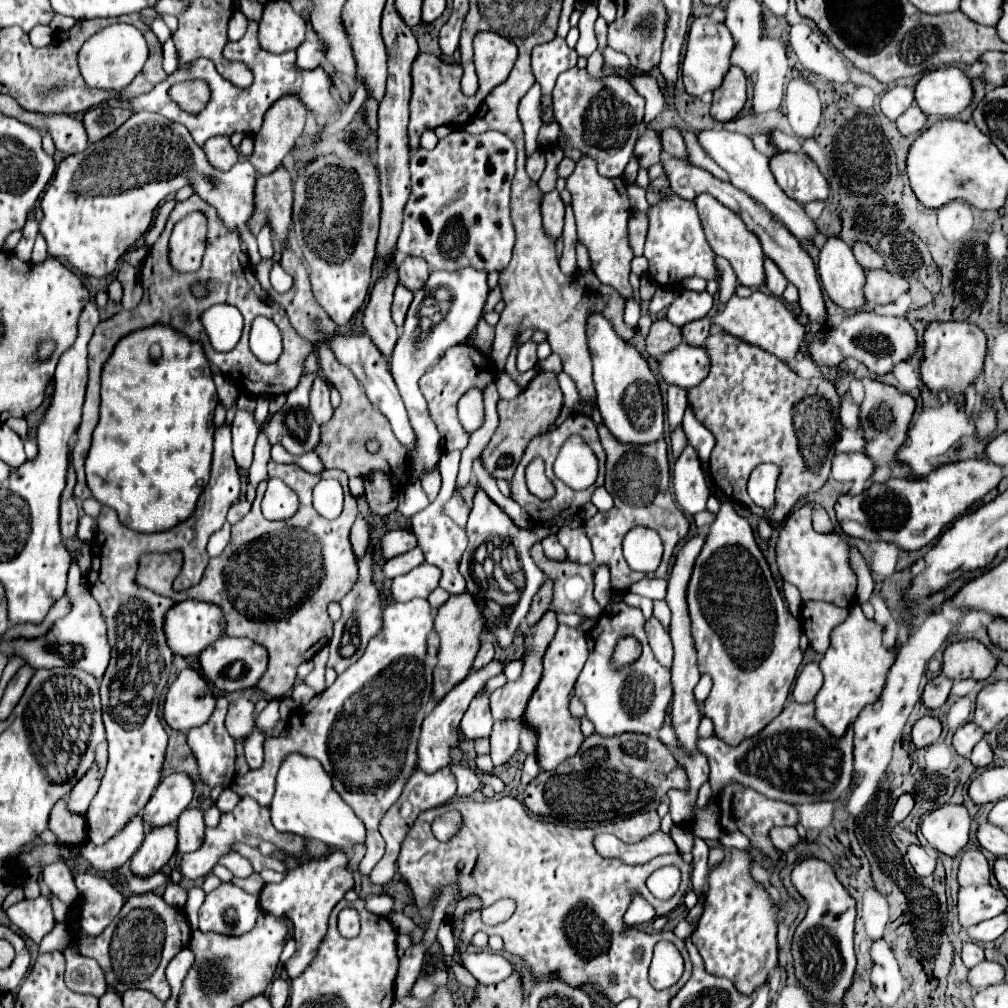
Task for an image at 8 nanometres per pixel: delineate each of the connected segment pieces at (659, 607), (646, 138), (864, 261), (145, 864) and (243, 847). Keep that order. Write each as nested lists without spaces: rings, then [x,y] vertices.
[[[655,602],[653,614],[657,620],[661,620],[661,624],[665,624],[665,630],[669,630],[669,620],[671,620],[671,610],[665,602]]]
[[[645,130],[633,150],[635,158],[639,160],[641,168],[651,168],[653,164],[659,162],[661,156],[661,144],[659,144],[659,134],[655,130]]]
[[[857,242],[853,246],[853,254],[865,270],[881,270],[883,268],[883,258],[865,242]]]
[[[161,828],[159,832],[149,832],[141,844],[141,848],[131,858],[131,874],[147,878],[163,870],[169,858],[177,848],[177,832],[175,828]]]
[[[235,844],[233,850],[239,852],[241,856],[245,856],[245,858],[253,864],[253,870],[255,870],[255,872],[261,872],[261,870],[265,870],[265,868],[271,868],[271,870],[277,870],[277,872],[285,872],[285,870],[287,870],[283,862],[279,862],[279,860],[275,860],[275,858],[269,858],[269,856],[263,856],[259,850],[249,848],[247,844]]]

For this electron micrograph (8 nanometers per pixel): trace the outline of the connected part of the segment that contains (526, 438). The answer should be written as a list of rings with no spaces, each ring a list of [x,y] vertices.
[[[539,372],[517,398],[499,400],[499,404],[497,404],[499,426],[497,426],[491,442],[481,452],[481,460],[483,460],[485,470],[495,480],[511,482],[515,468],[521,462],[521,456],[525,454],[527,444],[551,428],[551,424],[559,416],[561,408],[563,408],[563,392],[561,392],[557,376],[553,372]]]

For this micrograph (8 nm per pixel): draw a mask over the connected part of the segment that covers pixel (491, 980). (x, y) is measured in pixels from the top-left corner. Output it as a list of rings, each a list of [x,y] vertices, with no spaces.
[[[489,950],[461,952],[461,962],[467,972],[471,972],[481,984],[497,984],[511,976],[513,968],[507,958],[493,954]]]

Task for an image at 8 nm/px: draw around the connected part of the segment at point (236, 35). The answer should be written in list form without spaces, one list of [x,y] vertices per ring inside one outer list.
[[[233,12],[231,16],[231,26],[229,26],[229,40],[239,40],[243,38],[247,30],[247,18],[241,12]]]

